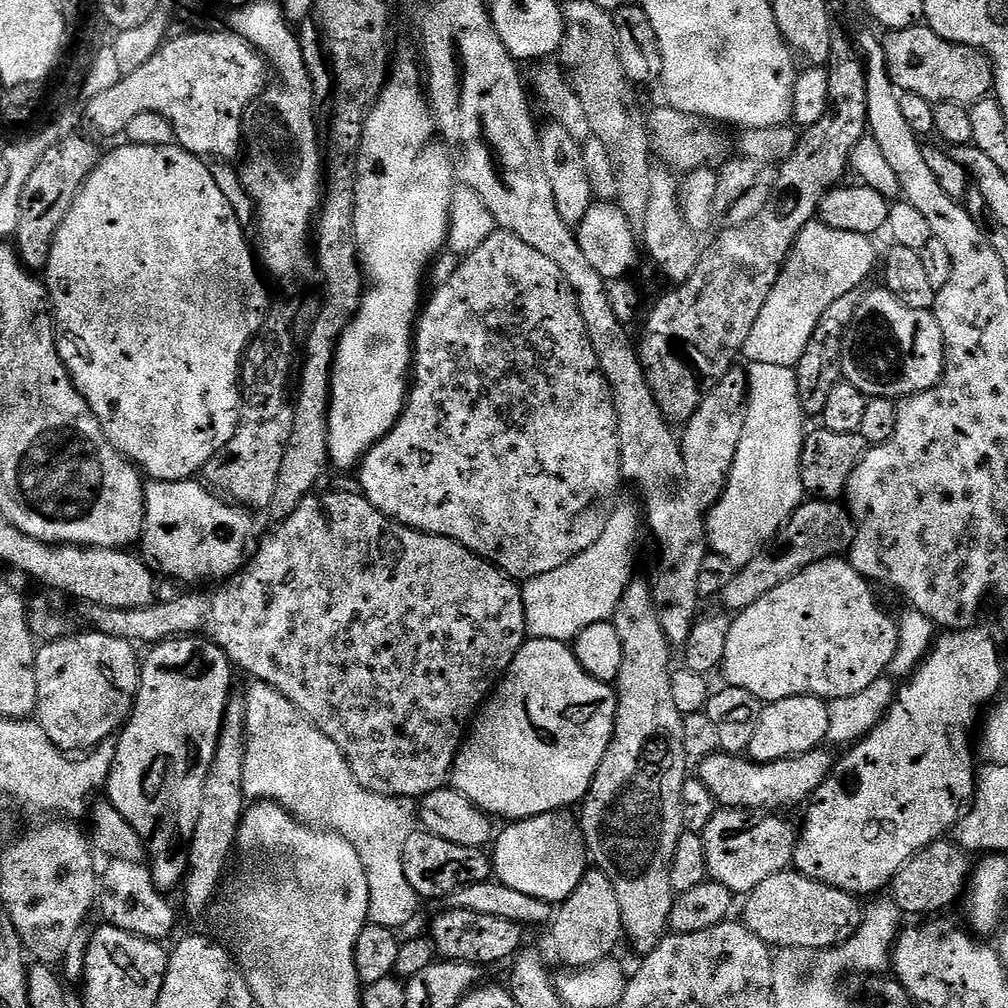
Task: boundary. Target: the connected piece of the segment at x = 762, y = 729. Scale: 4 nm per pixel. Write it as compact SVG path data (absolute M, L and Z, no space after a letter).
M817 696L782 698L773 704L764 704L747 755L760 764L785 760L791 756L801 756L821 747L827 741L829 730L830 714L825 701L818 699Z

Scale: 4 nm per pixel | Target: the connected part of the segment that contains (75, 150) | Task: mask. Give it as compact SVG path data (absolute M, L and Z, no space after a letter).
M68 135L42 154L42 162L38 162L34 174L30 174L30 179L26 181L26 190L22 190L22 218L14 237L14 243L29 268L47 269L58 226L62 226L80 187L100 163L101 155L101 149L96 149L94 141L84 136Z

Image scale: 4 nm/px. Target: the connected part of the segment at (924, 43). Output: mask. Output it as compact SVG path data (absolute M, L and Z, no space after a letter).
M917 26L897 32L889 31L882 43L888 63L888 77L900 92L918 94L933 104L949 100L955 104L971 106L993 91L991 60L976 48L951 44L946 38L934 34L930 27Z

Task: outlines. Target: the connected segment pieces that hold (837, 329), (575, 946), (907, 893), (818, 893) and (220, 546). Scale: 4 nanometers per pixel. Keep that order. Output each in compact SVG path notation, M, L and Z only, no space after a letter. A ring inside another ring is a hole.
M859 291L850 294L842 294L842 298L830 302L826 306L826 314L818 318L818 326L814 326L814 334L810 334L810 342L806 350L802 350L802 358L796 363L796 377L798 378L798 398L802 402L802 410L805 417L823 417L826 410L826 402L834 386L841 383L840 359L844 349L844 335L848 332L854 314L860 305L861 293Z
M598 870L585 871L582 882L574 886L574 894L566 898L563 904L555 909L554 915L550 921L552 928L552 944L556 947L556 952L560 955L560 960L565 969L585 968L599 960L609 959L616 948L616 943L622 940L624 936L624 927L622 926L622 910L618 906L618 894L614 894L614 885L610 883L610 878Z
M941 838L930 846L926 846L916 856L911 856L905 862L890 885L890 898L900 908L905 917L920 916L916 918L928 918L933 914L940 914L943 908L948 908L956 899L963 897L966 892L966 885L970 880L970 860L969 853L963 852L958 845L953 844L951 839Z
M795 870L770 874L762 886L743 897L742 922L773 949L835 948L858 930L864 908L853 893L826 886ZM860 903L860 904L859 904Z
M196 478L152 480L144 489L144 506L144 532L138 544L144 547L142 556L149 565L160 567L166 575L188 584L184 586L204 586L207 580L223 582L245 567L250 552L248 539L252 536L252 520L247 507L229 502Z

